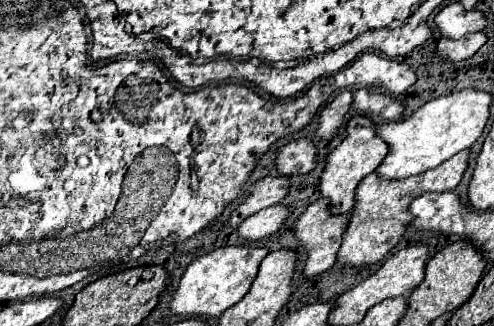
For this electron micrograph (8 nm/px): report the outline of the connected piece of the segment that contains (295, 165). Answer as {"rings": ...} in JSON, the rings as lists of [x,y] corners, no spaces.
{"rings":[[[295,140],[283,146],[277,154],[277,172],[295,176],[309,174],[317,164],[317,146],[313,140]]]}

